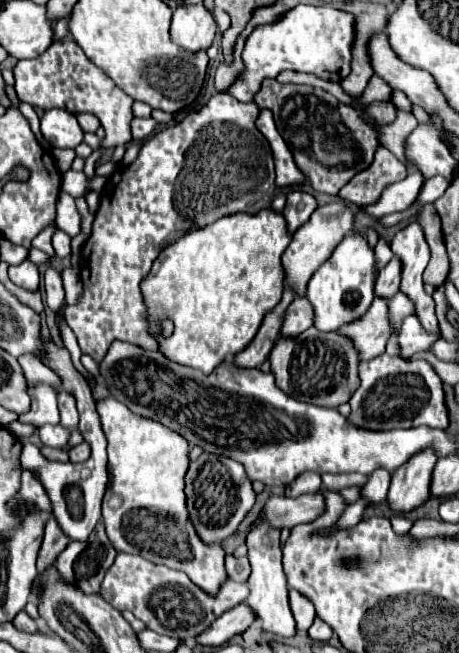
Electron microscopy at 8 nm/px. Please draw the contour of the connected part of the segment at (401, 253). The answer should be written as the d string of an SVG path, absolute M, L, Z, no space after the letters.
M410 223L406 229L398 231L396 237L392 239L392 245L390 245L392 253L402 261L402 281L400 281L400 293L404 293L412 303L414 303L414 315L418 317L418 321L422 321L422 327L428 331L428 333L438 333L438 337L442 337L440 333L440 327L438 327L438 319L436 319L436 311L434 311L434 299L432 295L428 295L424 291L424 283L422 283L422 271L424 267L428 265L430 261L430 249L428 249L428 243L424 241L424 235L422 235L422 229L418 223Z

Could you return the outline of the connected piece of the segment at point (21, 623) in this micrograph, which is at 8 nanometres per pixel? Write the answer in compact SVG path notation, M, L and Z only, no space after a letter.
M20 611L16 617L14 617L14 627L18 627L20 631L28 631L28 633L34 633L34 631L38 631L38 627L36 627L36 623L26 615L26 611Z

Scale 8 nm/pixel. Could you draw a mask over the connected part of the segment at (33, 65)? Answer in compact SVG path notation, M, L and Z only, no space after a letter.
M56 41L50 45L50 49L32 61L18 61L14 67L14 79L16 79L16 95L20 101L30 103L32 107L40 109L64 109L70 113L80 113L80 111L90 111L94 113L102 127L104 127L105 137L100 142L98 151L94 151L86 159L84 173L88 177L94 177L96 163L102 157L102 151L108 147L116 145L126 145L130 143L130 121L132 121L132 99L114 85L114 81L98 69L92 61L88 61L82 53L82 49L76 43L62 43Z

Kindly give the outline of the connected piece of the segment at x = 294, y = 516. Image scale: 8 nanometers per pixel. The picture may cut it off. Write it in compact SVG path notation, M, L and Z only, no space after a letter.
M320 491L316 495L302 495L296 499L288 497L270 497L260 511L256 521L270 521L270 525L278 525L278 529L290 529L300 523L310 523L324 511L324 497Z

